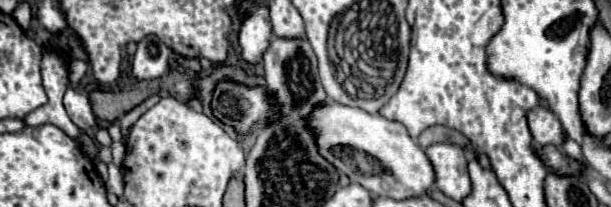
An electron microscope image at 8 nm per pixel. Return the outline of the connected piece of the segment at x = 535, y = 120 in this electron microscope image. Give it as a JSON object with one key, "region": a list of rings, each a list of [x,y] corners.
{"region":[[[535,106],[533,110],[527,112],[527,122],[529,122],[533,142],[537,146],[547,146],[547,144],[561,146],[563,144],[563,126],[553,116],[551,110],[543,106]]]}

